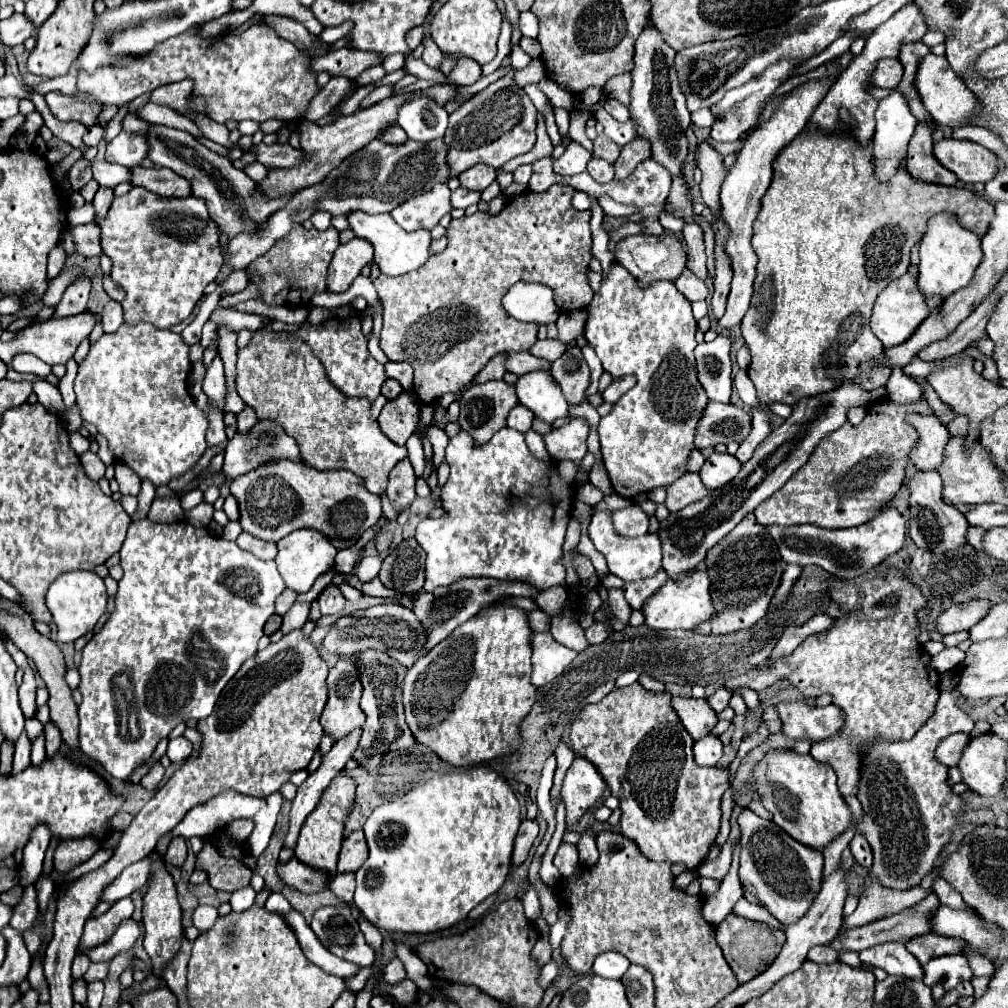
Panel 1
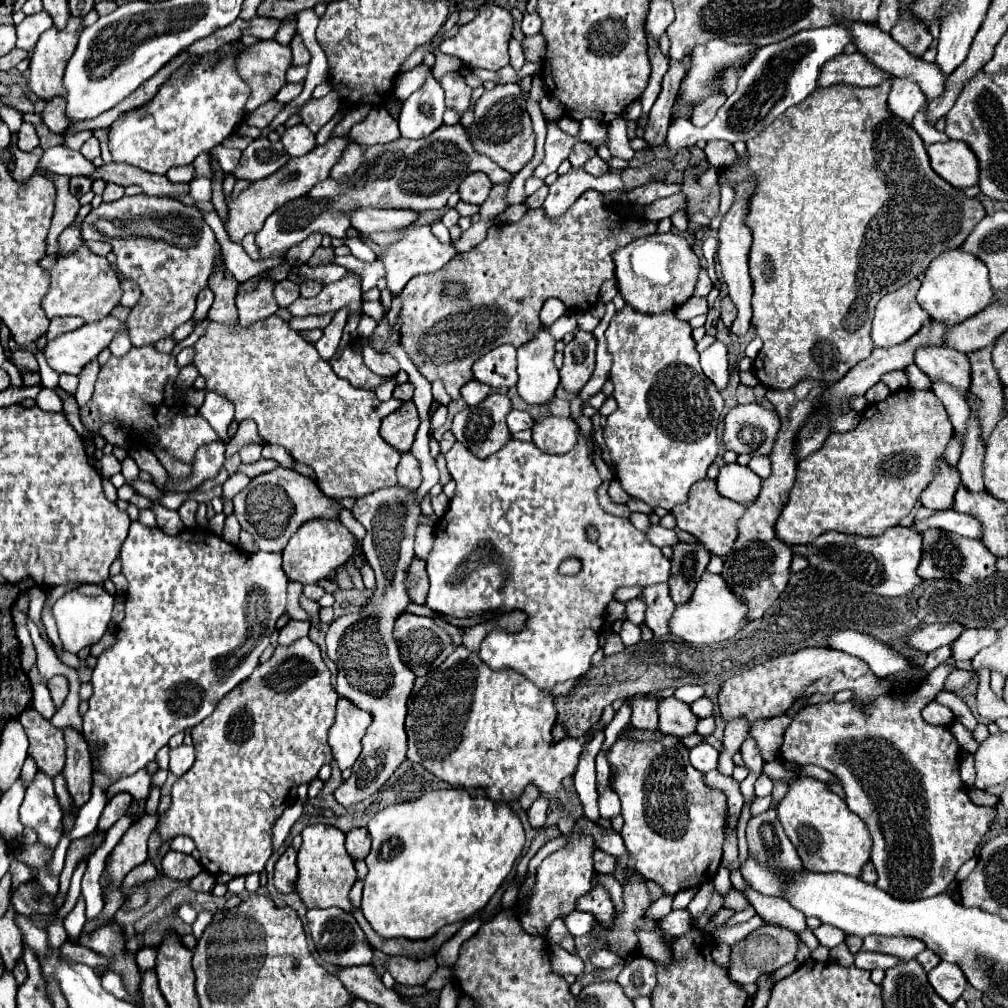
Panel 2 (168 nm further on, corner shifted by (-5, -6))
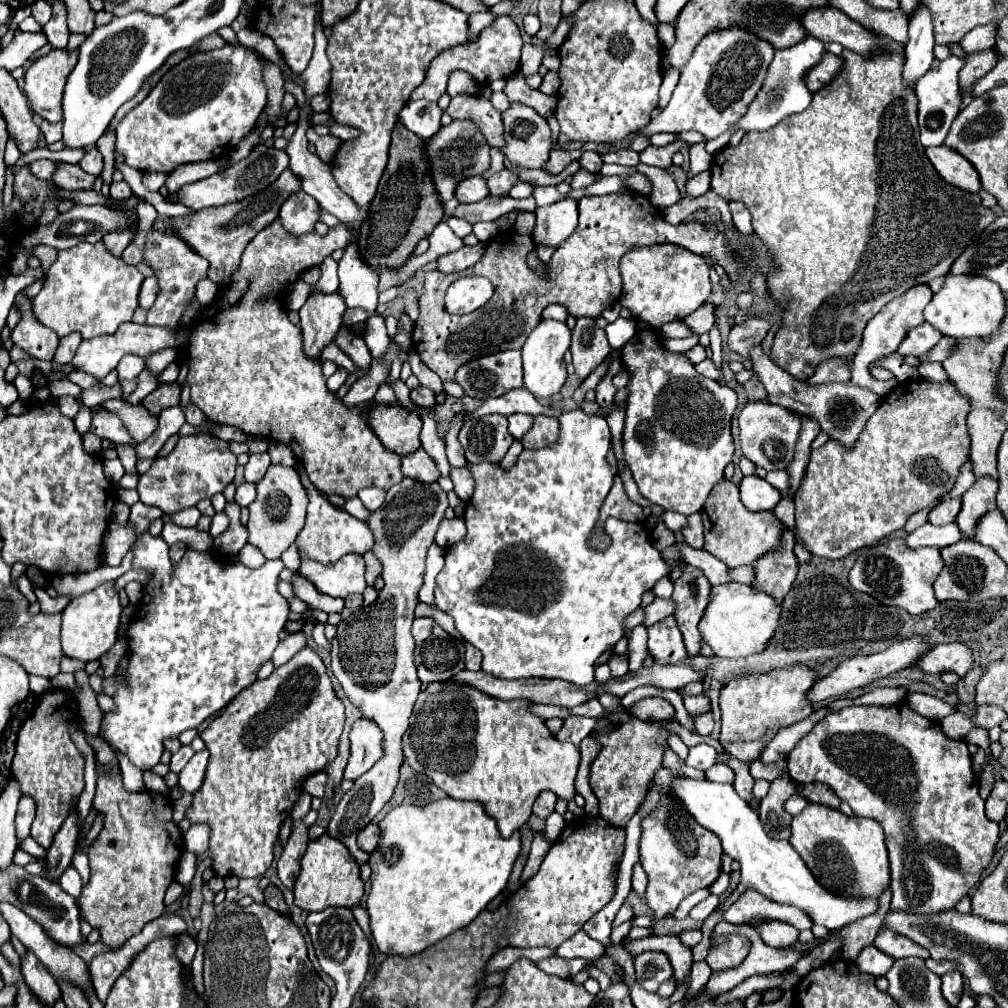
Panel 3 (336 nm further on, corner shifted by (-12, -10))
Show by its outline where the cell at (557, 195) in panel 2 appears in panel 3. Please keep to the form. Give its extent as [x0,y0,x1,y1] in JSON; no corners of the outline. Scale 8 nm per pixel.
[532,200,578,248]

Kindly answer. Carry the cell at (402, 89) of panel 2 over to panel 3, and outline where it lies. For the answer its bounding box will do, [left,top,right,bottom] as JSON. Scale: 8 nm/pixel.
[412,16,522,102]

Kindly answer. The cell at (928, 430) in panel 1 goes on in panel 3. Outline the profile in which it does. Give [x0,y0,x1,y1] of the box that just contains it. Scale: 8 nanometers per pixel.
[928,498,960,526]

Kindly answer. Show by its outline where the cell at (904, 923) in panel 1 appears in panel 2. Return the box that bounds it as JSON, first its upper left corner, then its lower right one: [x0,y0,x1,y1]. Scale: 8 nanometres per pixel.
[861,936,927,960]

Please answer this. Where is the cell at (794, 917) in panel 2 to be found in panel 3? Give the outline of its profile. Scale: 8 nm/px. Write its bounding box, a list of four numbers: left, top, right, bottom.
[710,872,730,896]

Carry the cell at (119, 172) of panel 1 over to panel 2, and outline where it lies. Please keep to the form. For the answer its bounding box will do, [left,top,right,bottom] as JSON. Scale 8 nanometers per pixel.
[39,146,97,176]

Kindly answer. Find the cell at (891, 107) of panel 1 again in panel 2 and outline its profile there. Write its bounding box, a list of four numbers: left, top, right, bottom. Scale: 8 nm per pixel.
[887,80,927,126]

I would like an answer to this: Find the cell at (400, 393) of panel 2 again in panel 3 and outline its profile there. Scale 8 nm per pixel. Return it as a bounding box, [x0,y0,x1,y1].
[410,386,436,408]

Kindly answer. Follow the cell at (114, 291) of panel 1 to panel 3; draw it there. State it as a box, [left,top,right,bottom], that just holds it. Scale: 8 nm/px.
[138,276,160,310]

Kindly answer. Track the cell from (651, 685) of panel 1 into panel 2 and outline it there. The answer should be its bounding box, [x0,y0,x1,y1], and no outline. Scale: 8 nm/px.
[631,694,663,730]

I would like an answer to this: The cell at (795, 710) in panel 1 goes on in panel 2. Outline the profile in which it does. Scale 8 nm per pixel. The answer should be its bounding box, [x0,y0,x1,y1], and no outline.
[781,664,995,900]

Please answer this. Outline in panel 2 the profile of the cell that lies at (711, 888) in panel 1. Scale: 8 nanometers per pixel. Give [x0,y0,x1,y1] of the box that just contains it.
[673,886,699,908]

